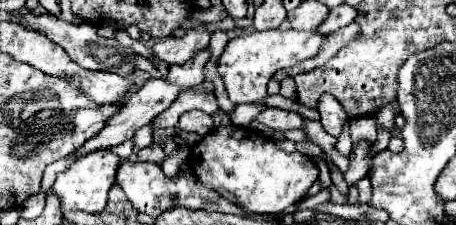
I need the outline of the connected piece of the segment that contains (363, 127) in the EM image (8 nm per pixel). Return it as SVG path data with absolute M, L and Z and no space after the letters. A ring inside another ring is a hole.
M362 116L350 120L350 136L354 144L360 144L360 140L376 142L376 118L374 116Z

